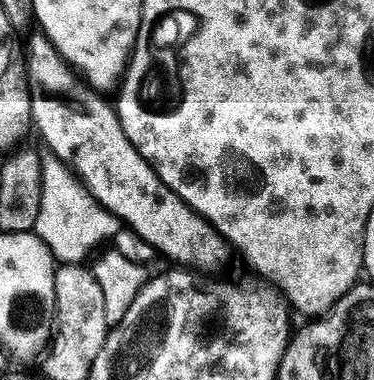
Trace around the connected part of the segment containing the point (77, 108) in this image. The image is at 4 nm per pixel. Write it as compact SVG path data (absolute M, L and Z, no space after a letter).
M36 31L32 39L26 43L26 64L28 66L28 90L32 96L32 124L34 126L35 132L38 134L40 132L41 137L48 143L49 147L52 149L51 152L55 156L59 157L61 161L68 163L70 162L71 168L75 171L76 175L84 182L84 185L95 195L96 199L109 210L109 212L115 214L117 218L127 228L132 229L134 232L141 236L146 243L150 243L150 247L155 249L155 252L161 257L169 257L172 263L177 266L183 267L189 271L199 271L204 275L215 274L215 269L220 269L228 261L228 256L233 256L234 250L231 245L228 244L227 239L219 233L219 231L214 228L208 220L206 220L202 214L194 212L191 207L176 192L170 187L166 187L166 183L162 183L162 179L158 176L154 170L152 170L152 165L146 159L142 159L142 155L138 155L138 151L134 147L134 143L130 143L130 139L126 139L126 131L122 127L120 122L120 116L116 114L113 102L103 101L101 94L97 90L93 89L67 61L64 60L64 56L60 54L53 47L52 42L44 36L43 32Z

